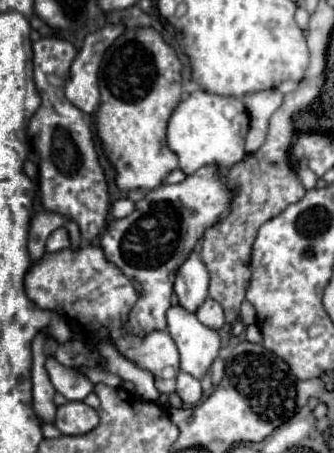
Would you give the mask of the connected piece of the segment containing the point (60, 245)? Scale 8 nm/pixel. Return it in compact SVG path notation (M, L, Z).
M59 228L59 230L55 230L51 236L49 236L49 240L47 240L47 252L59 252L59 250L63 250L63 248L69 248L69 234L67 234L67 230L65 228Z

